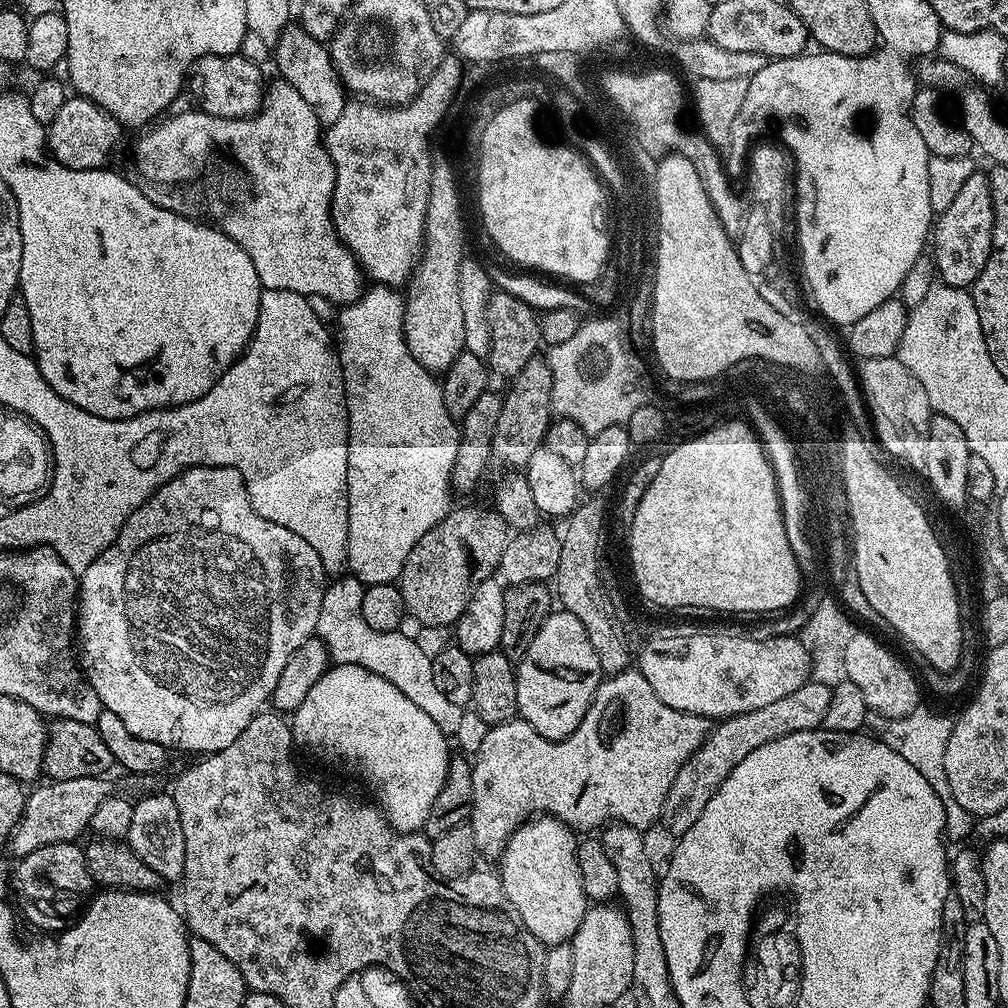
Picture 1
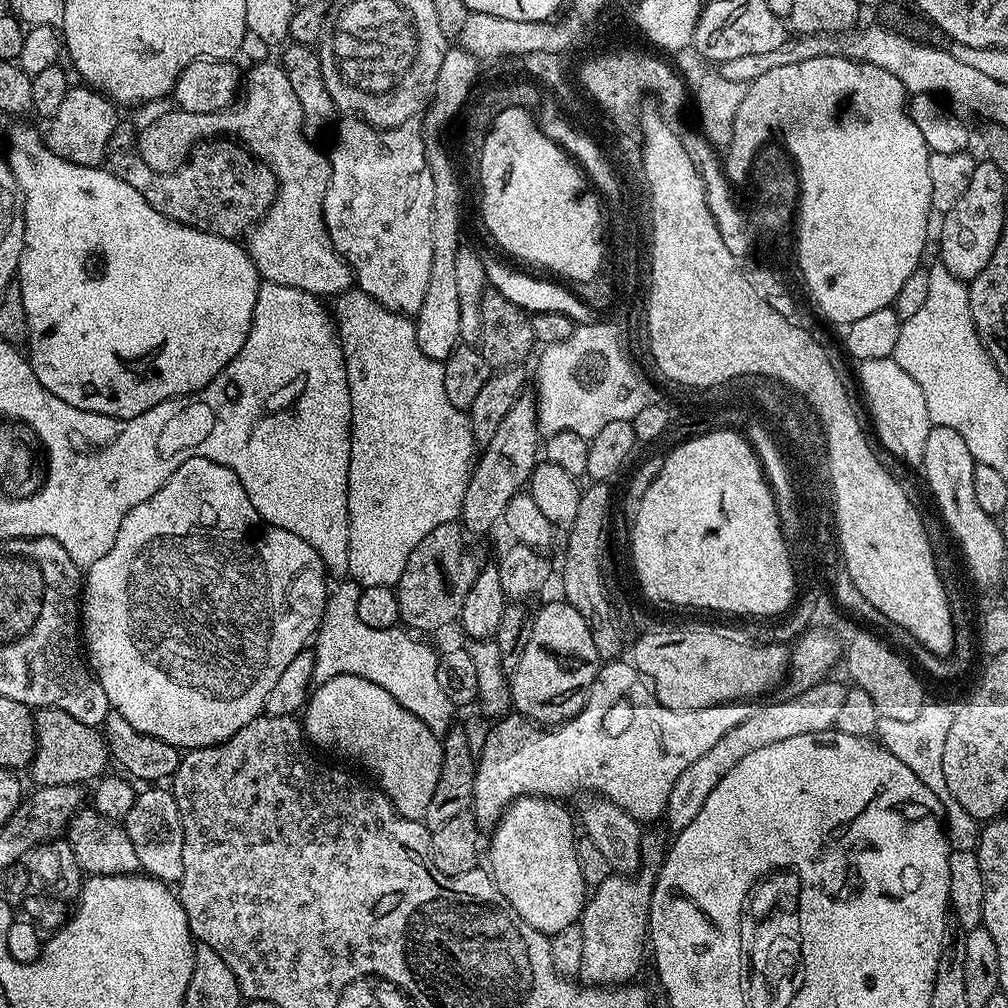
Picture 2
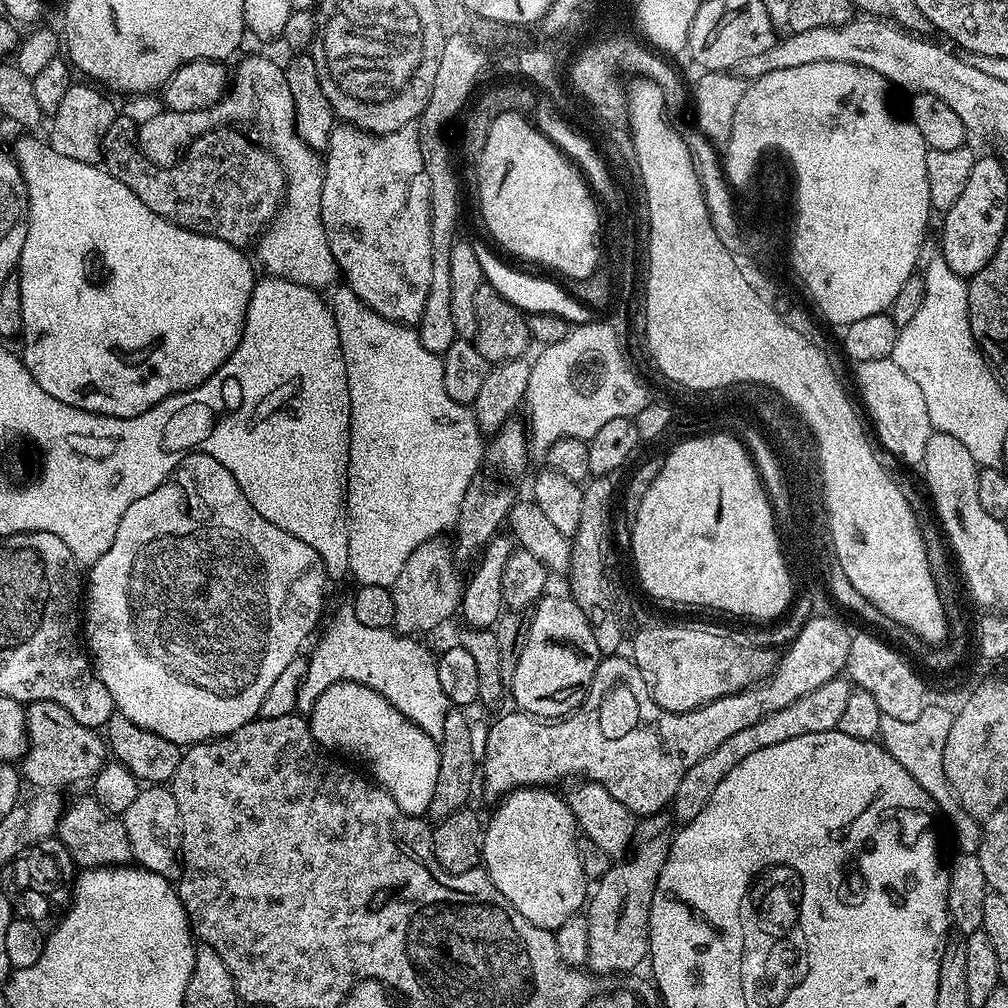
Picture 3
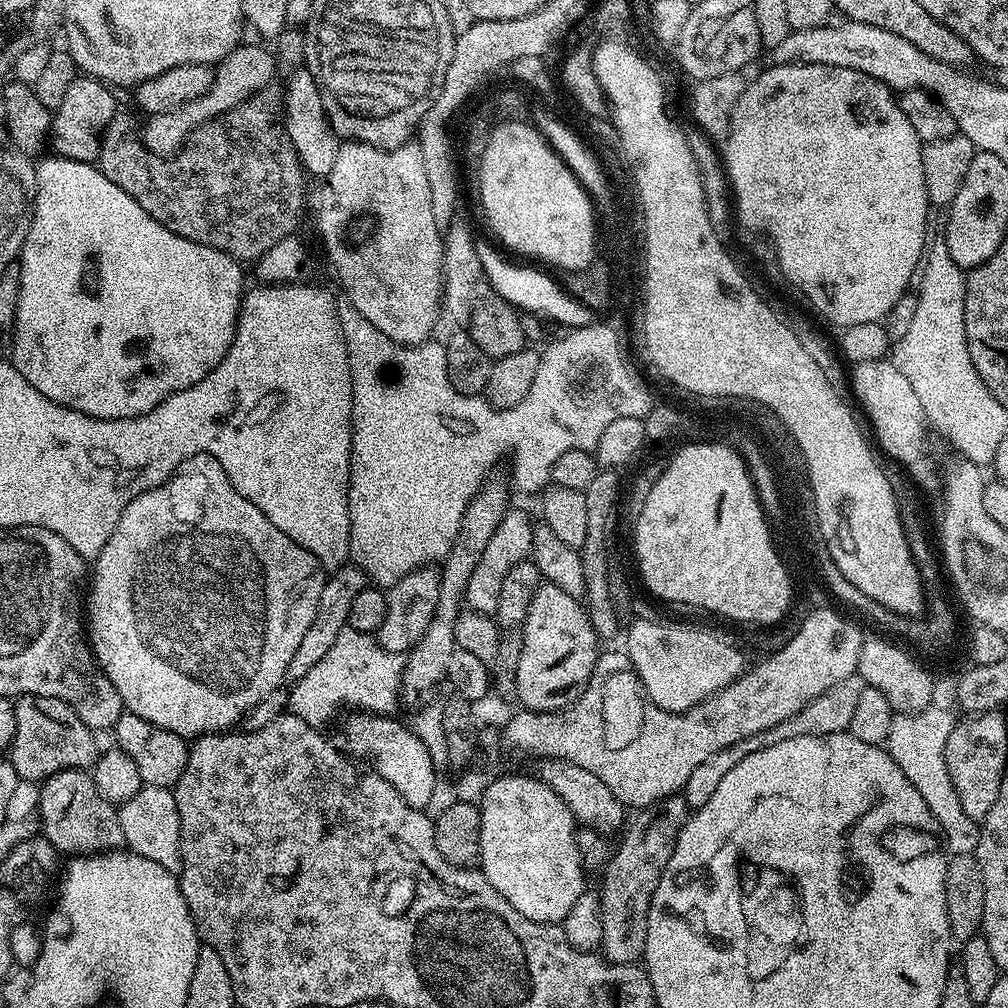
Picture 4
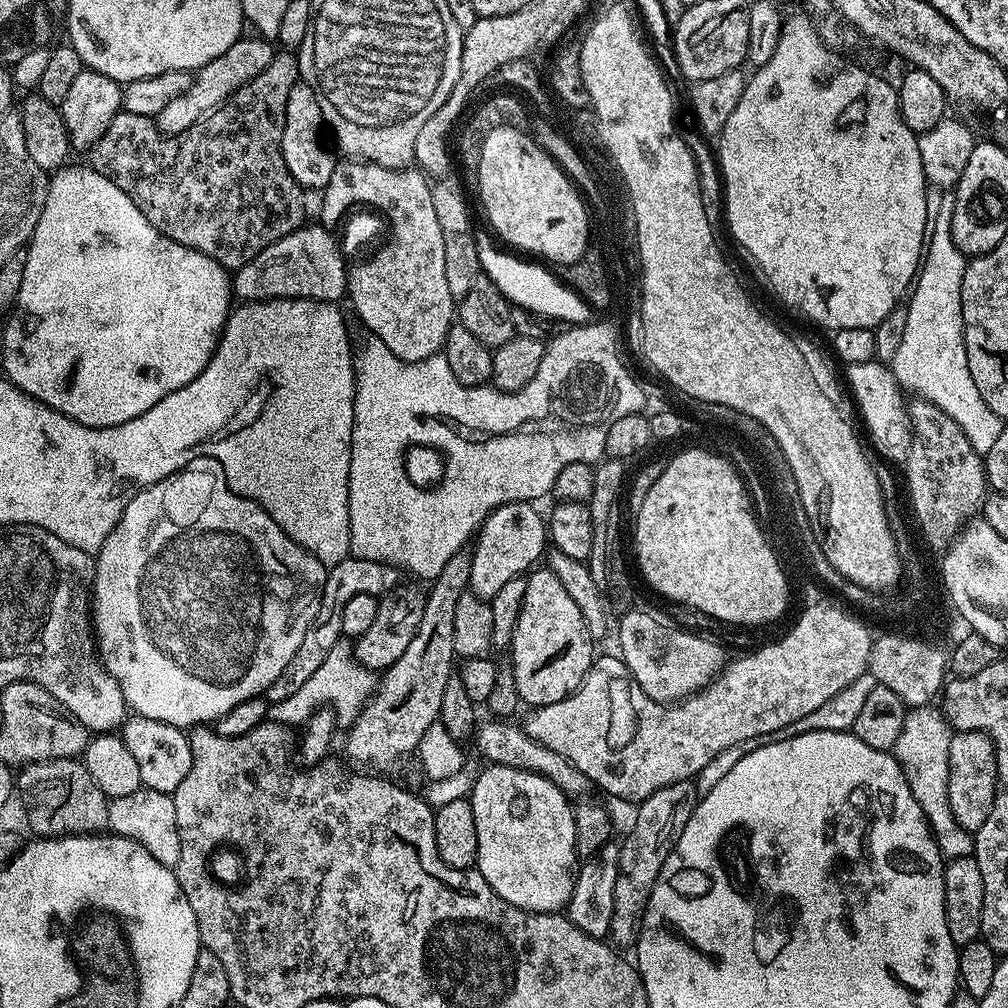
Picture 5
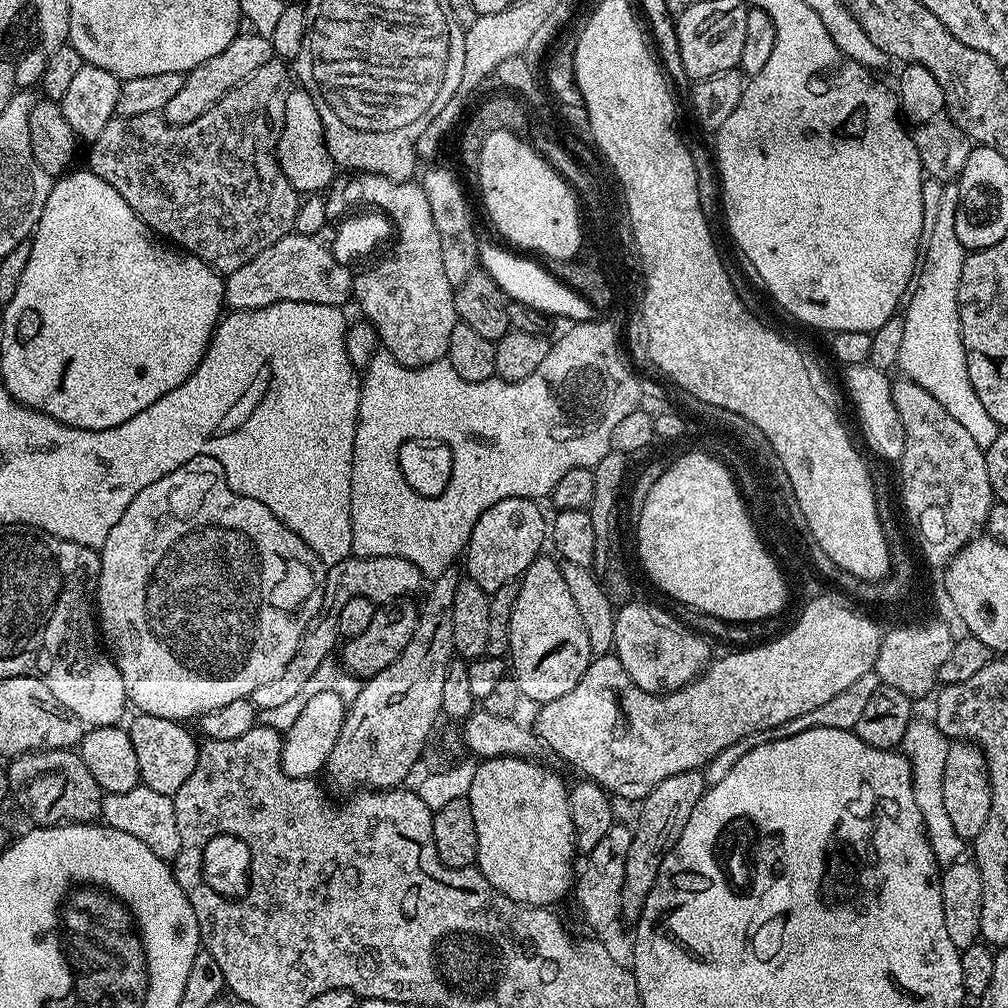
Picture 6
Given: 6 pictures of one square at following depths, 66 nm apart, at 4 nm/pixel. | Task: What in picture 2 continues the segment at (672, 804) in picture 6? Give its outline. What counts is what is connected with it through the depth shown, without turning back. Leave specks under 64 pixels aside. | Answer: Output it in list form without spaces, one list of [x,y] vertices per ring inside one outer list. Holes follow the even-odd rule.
[[[645,831],[640,838],[640,867],[636,869],[634,874],[610,874],[602,881],[601,884],[595,885],[591,889],[590,895],[587,897],[584,910],[580,914],[578,921],[582,930],[582,967],[580,968],[580,976],[583,977],[589,985],[592,986],[623,986],[637,979],[636,971],[640,968],[640,963],[643,962],[644,956],[646,960],[646,941],[649,939],[648,931],[648,907],[650,906],[650,898],[652,897],[652,888],[656,885],[656,877],[660,875],[660,866],[664,862],[664,857],[670,847],[669,837],[664,837],[660,832]]]

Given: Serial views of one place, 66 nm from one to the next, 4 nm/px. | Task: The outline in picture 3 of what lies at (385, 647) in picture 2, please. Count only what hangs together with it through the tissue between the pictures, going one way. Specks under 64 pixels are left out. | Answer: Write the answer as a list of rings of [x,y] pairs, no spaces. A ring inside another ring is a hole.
[[[344,602],[332,620],[328,637],[313,650],[312,656],[307,657],[308,669],[298,690],[297,709],[304,714],[311,713],[318,698],[322,698],[330,686],[354,682],[386,698],[386,702],[398,709],[411,724],[417,724],[432,740],[440,741],[450,705],[442,682],[438,682],[437,657],[418,641],[402,636],[392,628],[375,628],[358,622],[351,603]]]

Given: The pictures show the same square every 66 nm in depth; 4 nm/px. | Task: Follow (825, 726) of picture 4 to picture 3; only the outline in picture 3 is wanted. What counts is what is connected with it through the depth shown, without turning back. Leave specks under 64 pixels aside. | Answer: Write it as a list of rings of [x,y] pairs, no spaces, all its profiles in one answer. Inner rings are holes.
[[[837,678],[818,686],[818,690],[810,690],[810,694],[802,694],[798,702],[792,702],[782,710],[778,710],[769,716],[763,716],[754,726],[746,726],[746,730],[738,730],[738,734],[733,734],[718,746],[718,750],[710,750],[702,762],[694,762],[690,770],[686,770],[686,778],[678,782],[678,790],[674,794],[670,808],[675,819],[680,822],[687,822],[698,818],[702,810],[706,807],[706,802],[710,802],[710,794],[718,790],[718,782],[742,762],[742,758],[747,758],[749,754],[754,754],[754,750],[766,750],[766,746],[778,746],[778,742],[786,742],[790,738],[802,738],[802,734],[822,734],[839,729],[840,719],[846,711],[846,702],[850,699],[853,690],[853,683],[847,678]]]

